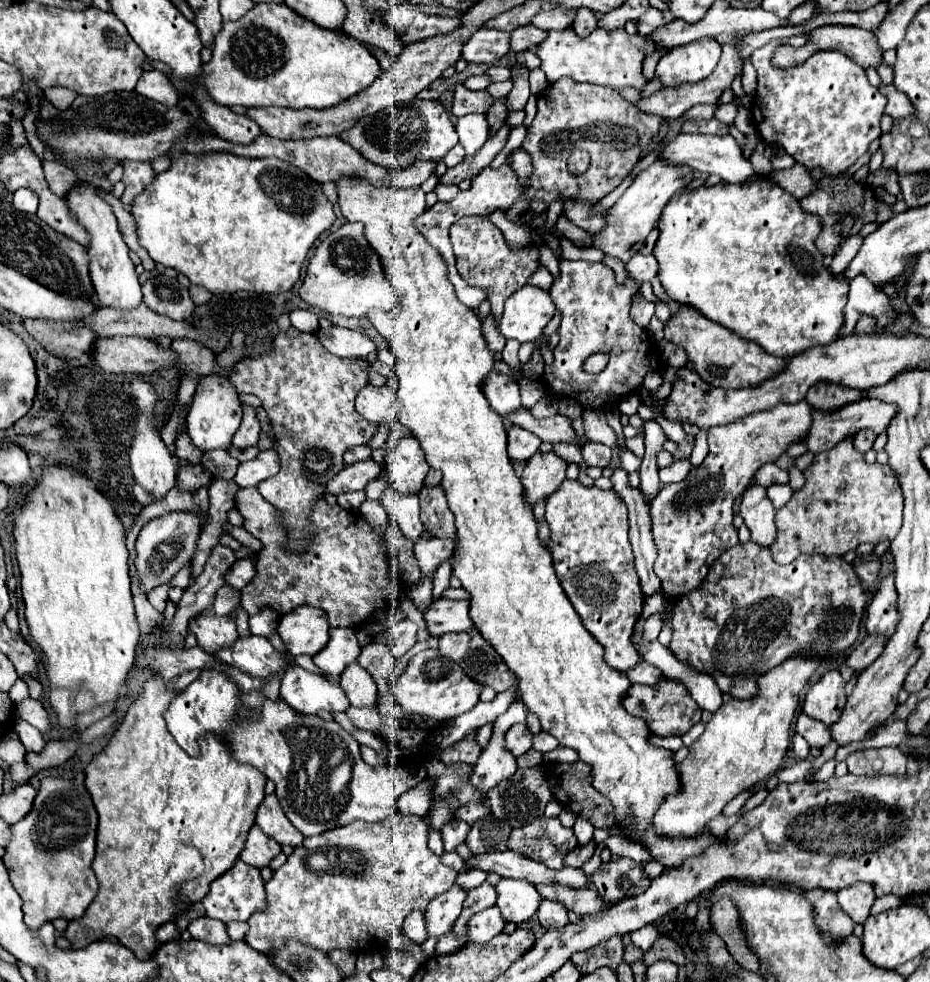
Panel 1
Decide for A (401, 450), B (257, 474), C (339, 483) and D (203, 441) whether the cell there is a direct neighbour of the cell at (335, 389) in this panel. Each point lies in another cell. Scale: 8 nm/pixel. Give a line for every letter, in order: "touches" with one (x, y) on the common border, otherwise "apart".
A: apart
B: touches (278, 468)
C: touches (333, 477)
D: touches (233, 385)

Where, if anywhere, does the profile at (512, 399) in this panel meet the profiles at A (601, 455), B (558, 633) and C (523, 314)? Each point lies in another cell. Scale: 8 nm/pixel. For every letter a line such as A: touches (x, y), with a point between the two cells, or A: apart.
A: apart
B: touches (487, 398)
C: apart

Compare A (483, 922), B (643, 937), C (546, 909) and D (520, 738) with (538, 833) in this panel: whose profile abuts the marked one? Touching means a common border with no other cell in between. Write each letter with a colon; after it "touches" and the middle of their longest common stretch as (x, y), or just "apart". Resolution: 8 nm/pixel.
A: apart
B: apart
C: apart
D: apart

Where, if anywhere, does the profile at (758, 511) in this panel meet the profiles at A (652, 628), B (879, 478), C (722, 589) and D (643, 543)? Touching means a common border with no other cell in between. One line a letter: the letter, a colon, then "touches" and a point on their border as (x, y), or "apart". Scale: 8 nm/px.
A: apart
B: touches (775, 528)
C: touches (759, 544)
D: apart

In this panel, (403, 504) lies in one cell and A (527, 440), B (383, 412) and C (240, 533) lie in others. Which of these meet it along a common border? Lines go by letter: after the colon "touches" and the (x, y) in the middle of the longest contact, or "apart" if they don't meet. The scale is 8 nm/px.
A: apart
B: apart
C: apart

